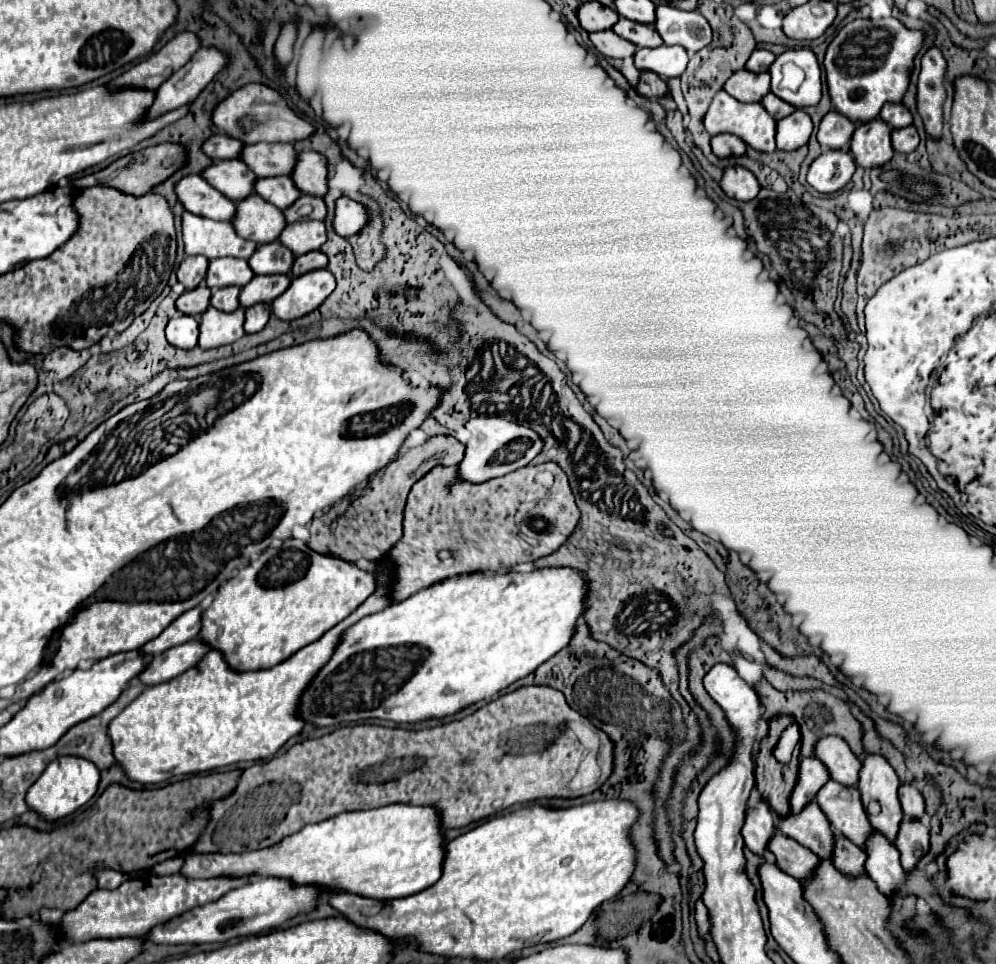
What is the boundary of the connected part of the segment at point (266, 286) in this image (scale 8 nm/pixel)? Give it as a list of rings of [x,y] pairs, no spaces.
[[[281,274],[253,276],[253,280],[241,288],[239,302],[243,308],[249,308],[259,302],[271,304],[279,294],[283,294],[289,288],[289,284],[291,284],[289,276],[281,276]]]

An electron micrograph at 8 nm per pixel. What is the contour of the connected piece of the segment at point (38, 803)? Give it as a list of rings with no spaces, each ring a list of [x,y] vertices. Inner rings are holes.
[[[61,756],[57,762],[51,762],[39,780],[27,792],[27,804],[35,812],[47,816],[47,820],[57,820],[73,814],[77,808],[87,804],[99,788],[99,768],[91,760],[81,760],[81,756]]]

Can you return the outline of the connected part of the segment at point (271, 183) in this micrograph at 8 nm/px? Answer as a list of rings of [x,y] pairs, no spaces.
[[[291,176],[259,178],[255,184],[255,192],[281,210],[289,208],[289,204],[293,204],[301,196],[301,192],[295,188],[295,182],[291,180]]]

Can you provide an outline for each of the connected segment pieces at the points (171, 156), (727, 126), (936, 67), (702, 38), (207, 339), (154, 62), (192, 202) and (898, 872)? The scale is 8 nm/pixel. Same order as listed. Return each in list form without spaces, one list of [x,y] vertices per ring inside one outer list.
[[[167,142],[167,144],[151,146],[151,148],[145,148],[139,152],[131,152],[95,174],[89,174],[89,176],[83,176],[83,178],[71,182],[71,186],[77,190],[87,188],[87,186],[113,186],[121,192],[127,192],[133,196],[143,196],[143,194],[151,192],[151,188],[155,188],[157,184],[165,182],[179,168],[183,168],[183,164],[187,164],[187,148],[183,148],[183,144]]]
[[[719,90],[713,96],[709,110],[705,114],[705,128],[711,136],[721,134],[721,132],[731,132],[731,134],[743,138],[747,142],[747,146],[753,146],[763,152],[775,150],[775,124],[777,124],[777,120],[773,116],[769,116],[769,112],[763,108],[761,102],[743,104],[743,102],[735,100],[731,94],[727,94],[725,90]]]
[[[931,48],[921,60],[921,74],[917,86],[917,112],[923,118],[925,132],[933,138],[943,134],[943,114],[945,114],[945,74],[947,60],[939,48]]]
[[[657,6],[655,30],[665,44],[683,46],[689,54],[699,52],[711,42],[711,26],[699,12],[685,12],[671,6]]]
[[[209,306],[199,318],[199,346],[203,350],[209,350],[239,340],[245,334],[243,314],[245,314],[243,308],[235,312],[221,312]]]
[[[181,32],[169,40],[157,54],[147,56],[143,62],[127,70],[123,76],[111,84],[119,86],[137,86],[137,88],[159,88],[165,80],[171,78],[179,68],[183,68],[191,56],[199,50],[201,40],[193,32]]]
[[[185,176],[177,186],[177,196],[183,202],[185,210],[211,218],[211,220],[233,220],[235,218],[235,202],[227,200],[221,192],[217,192],[209,182],[201,176]]]
[[[875,832],[867,846],[867,876],[877,884],[879,892],[885,896],[893,896],[905,882],[907,874],[899,864],[899,850],[879,832]]]

